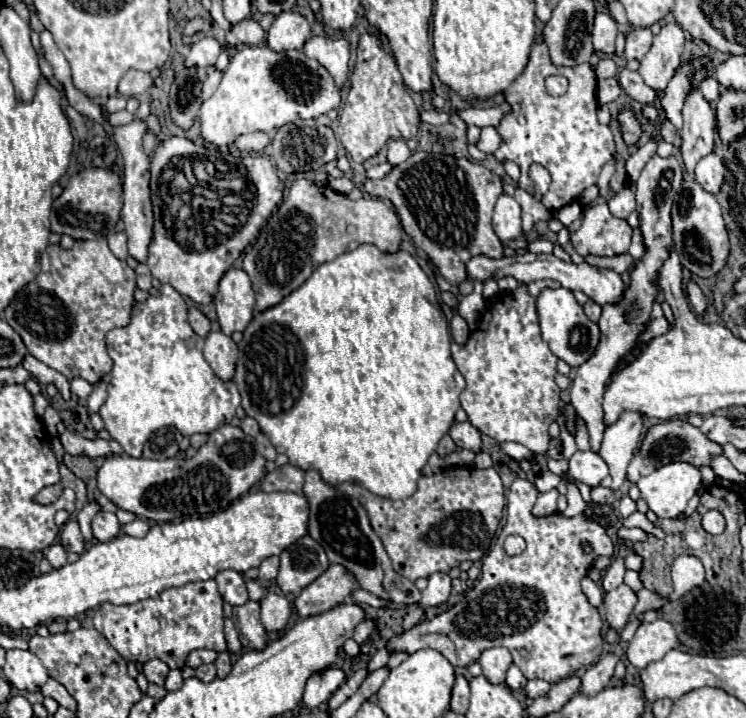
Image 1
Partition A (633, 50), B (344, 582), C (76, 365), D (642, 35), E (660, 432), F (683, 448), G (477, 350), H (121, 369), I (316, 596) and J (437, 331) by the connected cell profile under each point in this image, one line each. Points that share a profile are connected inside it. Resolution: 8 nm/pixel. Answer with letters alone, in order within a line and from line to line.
A D
B I
C
E F
G
H
J

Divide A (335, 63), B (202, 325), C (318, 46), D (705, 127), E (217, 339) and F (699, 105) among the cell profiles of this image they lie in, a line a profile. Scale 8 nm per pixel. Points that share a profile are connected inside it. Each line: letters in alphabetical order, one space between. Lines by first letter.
A C
B
D F
E

